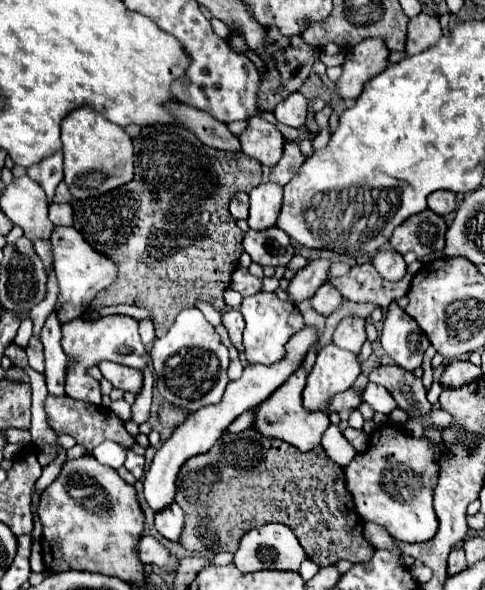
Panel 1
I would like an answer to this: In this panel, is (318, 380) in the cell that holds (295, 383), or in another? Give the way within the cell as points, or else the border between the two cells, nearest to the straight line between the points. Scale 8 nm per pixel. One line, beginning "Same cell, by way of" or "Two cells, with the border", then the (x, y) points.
Two cells, with the border (318, 350), (315, 364), (307, 377), (307, 382), (302, 392), (303, 407), (309, 411), (325, 412)

